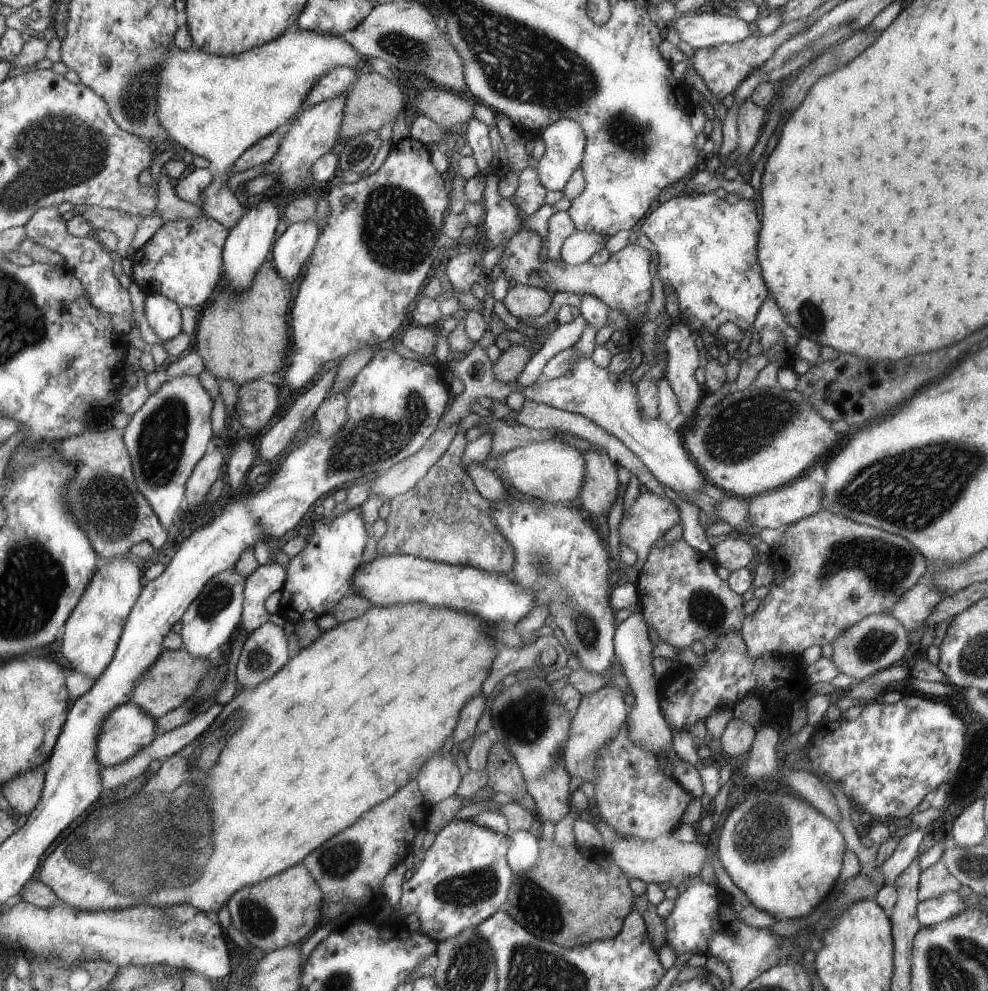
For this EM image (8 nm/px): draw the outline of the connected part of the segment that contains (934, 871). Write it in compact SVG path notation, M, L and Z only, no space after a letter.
M939 860L923 872L920 878L920 900L928 900L946 893L960 892L961 884L946 868L943 860Z

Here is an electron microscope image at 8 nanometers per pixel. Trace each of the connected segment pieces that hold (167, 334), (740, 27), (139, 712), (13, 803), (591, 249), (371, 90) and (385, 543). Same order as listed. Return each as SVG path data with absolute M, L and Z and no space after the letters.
M147 295L145 316L148 324L160 339L168 340L182 331L182 307L162 295Z
M729 11L681 14L672 27L692 48L710 48L722 42L735 43L757 33L755 26Z
M124 703L116 707L105 720L98 737L97 759L104 767L115 767L125 763L130 757L137 755L141 748L146 748L158 736L157 719L150 716L145 709L134 703Z
M36 767L32 771L18 775L1 789L9 801L10 811L16 817L29 816L41 800L44 790L45 767Z
M576 230L561 246L561 260L567 265L589 264L590 258L604 249L607 241L608 237L590 231Z
M374 71L357 77L347 96L344 125L341 127L342 141L370 131L380 132L384 125L394 121L404 110L404 94L400 86L392 82L392 79L384 78L382 74L374 74Z
M460 429L456 433L448 450L420 482L389 500L387 531L377 542L378 557L410 555L498 574L508 574L516 566L516 552L493 520L491 501L477 491L461 464L469 443L466 432Z

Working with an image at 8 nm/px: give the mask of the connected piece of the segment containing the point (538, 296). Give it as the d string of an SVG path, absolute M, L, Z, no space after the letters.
M511 284L503 300L506 310L524 322L533 321L550 308L548 291L526 285Z

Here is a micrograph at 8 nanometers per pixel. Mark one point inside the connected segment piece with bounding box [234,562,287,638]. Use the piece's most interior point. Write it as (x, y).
(260, 584)

